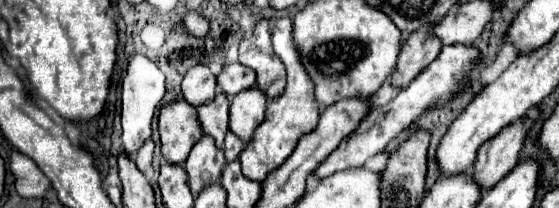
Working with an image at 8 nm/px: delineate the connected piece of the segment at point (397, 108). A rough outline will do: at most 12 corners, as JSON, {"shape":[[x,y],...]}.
{"shape":[[444,46],[316,168],[364,166],[424,110],[462,90],[474,46]]}

